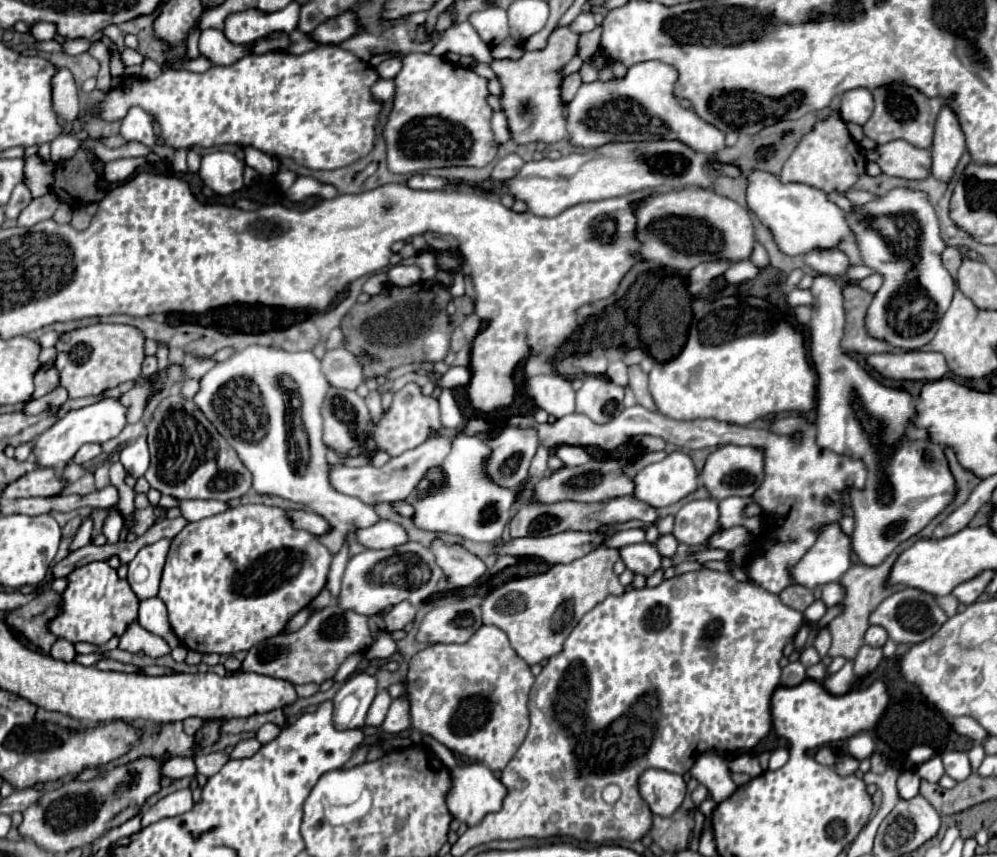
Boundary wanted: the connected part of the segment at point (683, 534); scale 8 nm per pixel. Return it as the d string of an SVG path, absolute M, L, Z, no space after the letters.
M712 497L686 503L674 519L674 537L690 547L708 547L712 535L720 533L718 501Z

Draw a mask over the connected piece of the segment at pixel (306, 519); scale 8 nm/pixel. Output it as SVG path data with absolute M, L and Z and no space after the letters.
M286 509L286 515L296 529L304 529L312 535L324 535L330 531L328 521L324 517L320 517L318 513L304 511L304 509Z

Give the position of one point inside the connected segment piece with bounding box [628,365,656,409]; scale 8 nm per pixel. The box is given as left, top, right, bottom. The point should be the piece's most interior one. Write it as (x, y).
(638, 383)

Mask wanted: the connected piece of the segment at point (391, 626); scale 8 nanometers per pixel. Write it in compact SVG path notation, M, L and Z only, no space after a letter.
M408 601L394 605L386 615L386 631L402 630L412 622L416 615L416 607Z

